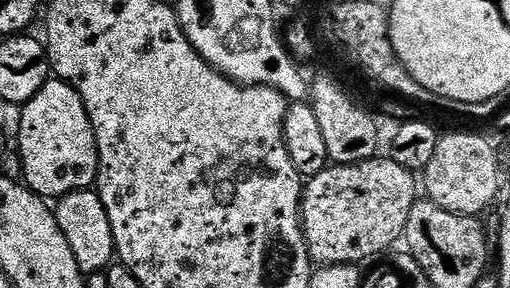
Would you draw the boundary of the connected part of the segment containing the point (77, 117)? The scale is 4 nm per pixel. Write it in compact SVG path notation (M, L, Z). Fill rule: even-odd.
M52 77L30 102L23 104L21 113L22 125L20 135L19 156L24 166L23 182L29 191L39 195L45 201L59 201L64 195L75 191L87 191L96 182L96 174L100 168L98 149L94 129L90 125L90 117L86 113L86 105L82 105L82 97L68 83Z

